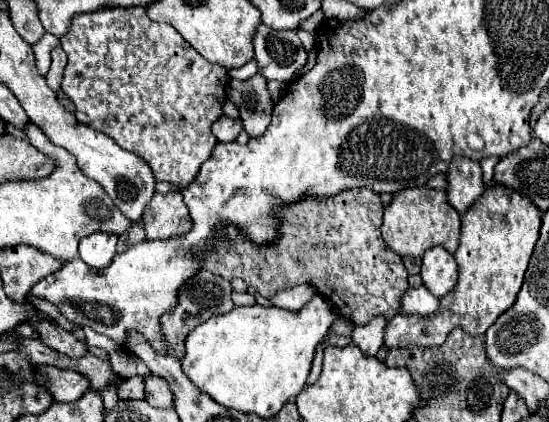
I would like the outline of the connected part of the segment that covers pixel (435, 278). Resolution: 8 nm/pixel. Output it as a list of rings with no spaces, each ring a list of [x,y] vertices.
[[[432,247],[422,257],[420,277],[434,297],[444,297],[458,281],[458,265],[454,255],[444,247]]]

